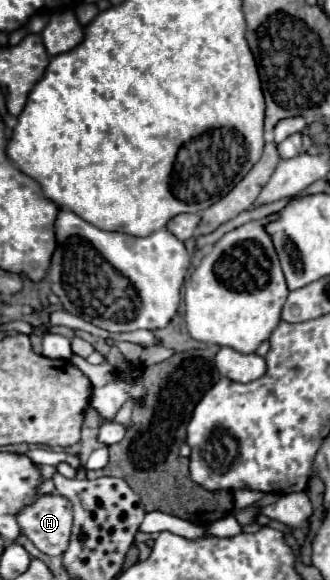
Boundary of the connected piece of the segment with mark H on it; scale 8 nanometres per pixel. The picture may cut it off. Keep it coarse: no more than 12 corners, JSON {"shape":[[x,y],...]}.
{"shape":[[43,495],[17,517],[47,555],[71,537],[71,501]]}

